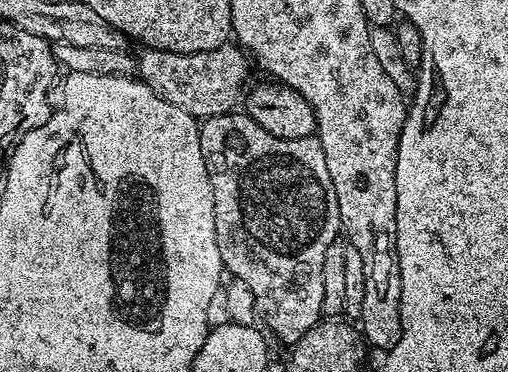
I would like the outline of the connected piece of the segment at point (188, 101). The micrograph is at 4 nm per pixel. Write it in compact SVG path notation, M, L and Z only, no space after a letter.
M229 41L218 49L198 53L170 53L151 49L141 52L136 59L140 82L158 93L162 101L170 101L170 105L186 109L186 113L190 113L196 120L203 121L214 118L215 115L226 115L241 102L242 92L245 90L244 82L248 79L250 59L235 42Z

